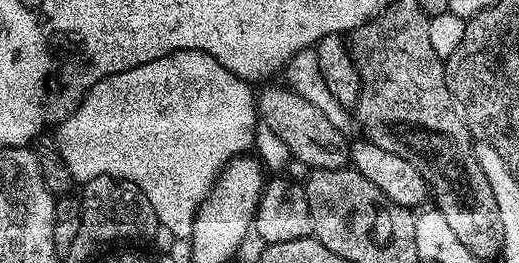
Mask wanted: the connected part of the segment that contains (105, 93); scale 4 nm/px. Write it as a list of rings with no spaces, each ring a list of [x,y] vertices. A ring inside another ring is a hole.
[[[177,50],[173,54],[165,54],[165,58],[153,58],[153,62],[133,66],[133,70],[121,70],[121,74],[109,74],[98,80],[83,95],[75,112],[69,114],[69,118],[65,118],[57,125],[53,144],[59,157],[65,162],[65,166],[69,166],[72,181],[82,182],[98,176],[116,176],[119,180],[133,182],[133,186],[137,186],[141,190],[141,194],[145,194],[145,198],[149,198],[149,206],[153,206],[153,214],[161,228],[167,232],[172,232],[177,239],[187,242],[190,241],[193,234],[193,222],[197,210],[203,199],[210,194],[211,187],[215,185],[215,179],[220,176],[231,160],[234,160],[236,156],[244,155],[245,150],[251,144],[251,123],[256,123],[257,120],[257,96],[254,91],[251,93],[251,88],[252,85],[248,81],[234,76],[229,70],[225,70],[225,66],[221,66],[221,62],[217,62],[217,58],[213,58],[201,50]],[[187,120],[195,120],[195,132],[187,132]]]

